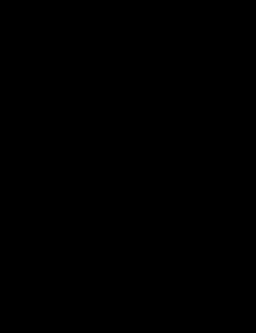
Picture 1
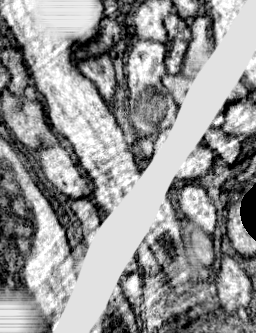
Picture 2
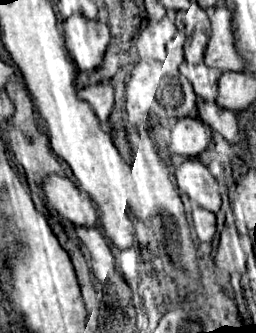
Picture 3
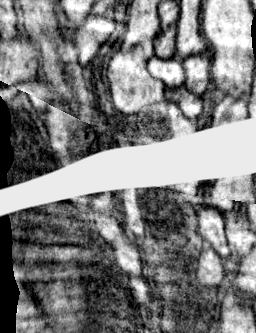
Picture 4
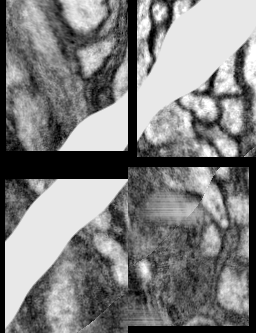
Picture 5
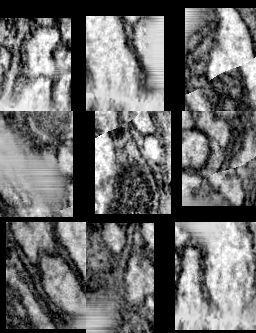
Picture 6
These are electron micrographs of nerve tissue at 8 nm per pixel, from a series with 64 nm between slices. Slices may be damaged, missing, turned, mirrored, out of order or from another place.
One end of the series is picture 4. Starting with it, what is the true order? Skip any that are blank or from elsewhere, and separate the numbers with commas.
4, 5, 6, 2, 3

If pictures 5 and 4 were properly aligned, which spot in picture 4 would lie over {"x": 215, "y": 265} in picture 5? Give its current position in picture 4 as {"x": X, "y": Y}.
{"x": 217, "y": 294}

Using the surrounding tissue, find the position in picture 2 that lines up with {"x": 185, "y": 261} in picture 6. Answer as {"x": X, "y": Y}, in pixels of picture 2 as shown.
{"x": 192, "y": 29}

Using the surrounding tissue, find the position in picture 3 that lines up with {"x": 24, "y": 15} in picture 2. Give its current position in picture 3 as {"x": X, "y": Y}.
{"x": 26, "y": 40}

